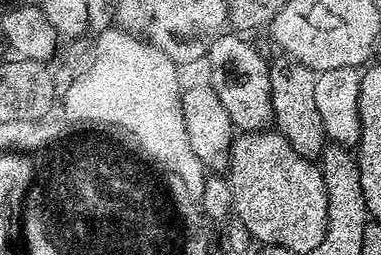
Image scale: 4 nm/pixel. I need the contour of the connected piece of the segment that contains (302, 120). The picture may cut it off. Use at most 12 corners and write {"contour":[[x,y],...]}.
{"contour":[[284,53],[269,63],[273,123],[297,153],[327,146],[314,72]]}

